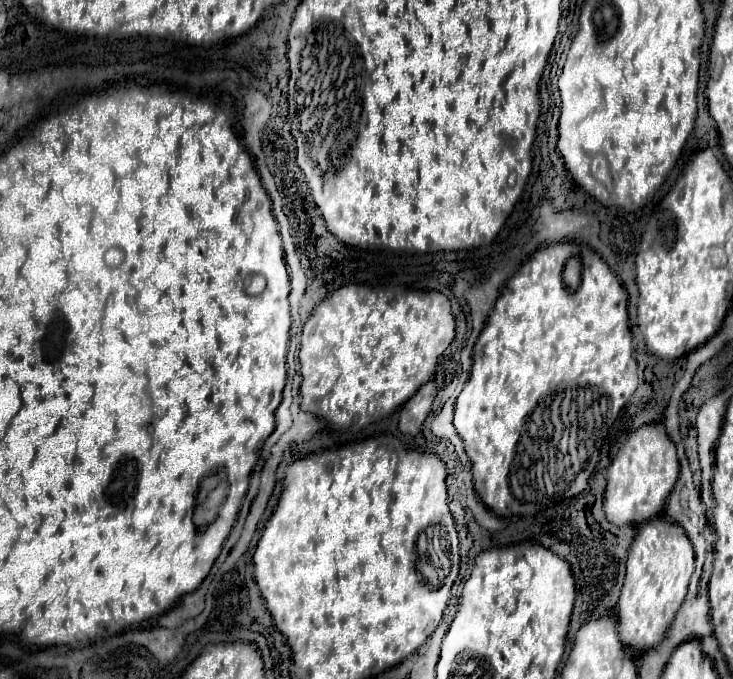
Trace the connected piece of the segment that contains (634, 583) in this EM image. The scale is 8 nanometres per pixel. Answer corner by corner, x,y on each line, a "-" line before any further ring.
658,515
652,523
636,527
632,547
628,551
626,579
618,599
618,621
620,621
620,639
626,647
640,655
658,645
670,627
676,611
680,609
688,581
694,573
694,549
690,539
672,523

